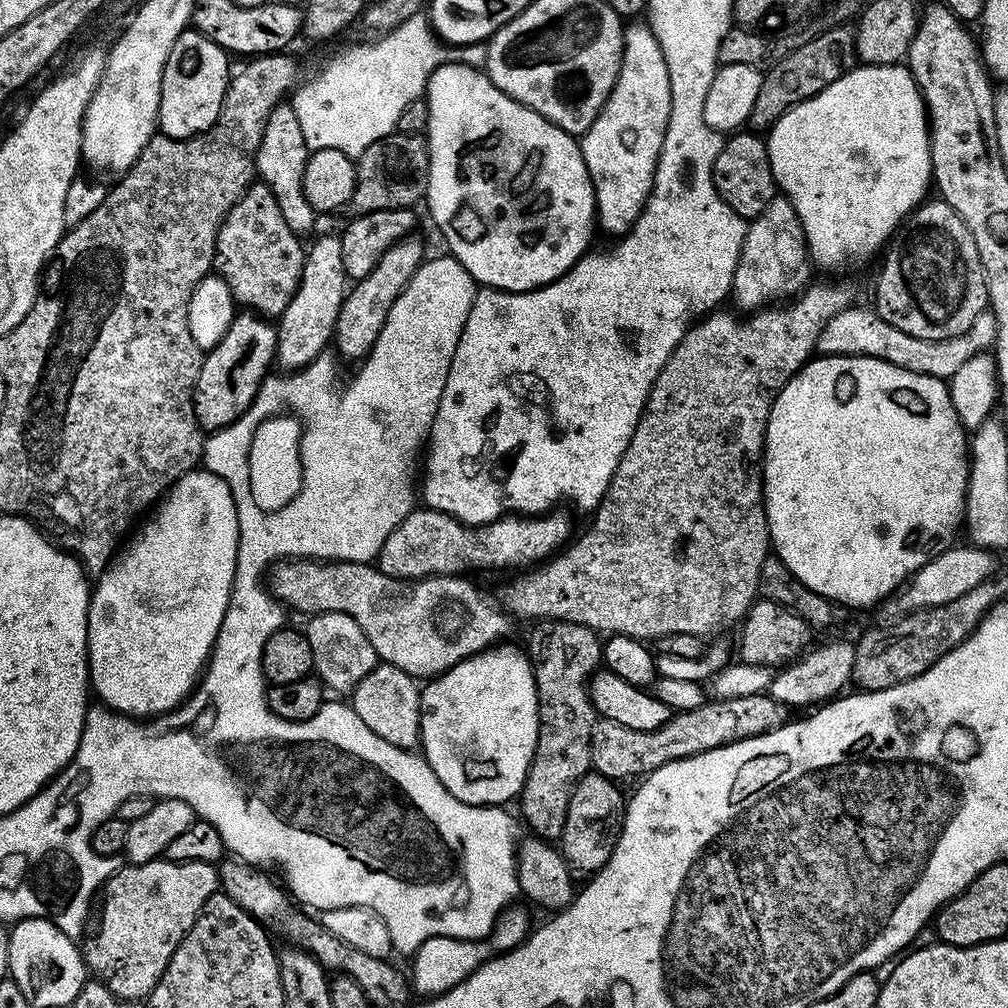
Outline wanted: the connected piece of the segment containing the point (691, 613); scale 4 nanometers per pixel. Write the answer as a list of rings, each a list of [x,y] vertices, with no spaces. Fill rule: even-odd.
[[[828,280],[825,284],[809,283],[799,296],[789,299],[783,306],[769,306],[744,315],[735,311],[732,313],[713,310],[697,319],[676,344],[670,358],[665,361],[663,370],[652,383],[652,395],[648,397],[648,404],[640,416],[640,425],[630,438],[630,446],[626,446],[626,454],[622,454],[618,462],[618,470],[614,470],[614,478],[608,483],[606,494],[594,509],[596,521],[580,537],[577,535],[559,554],[553,555],[531,570],[521,571],[524,572],[521,576],[506,581],[500,588],[500,596],[498,595],[500,607],[517,621],[565,620],[591,628],[597,634],[629,636],[645,642],[657,642],[670,634],[692,634],[708,638],[711,632],[720,632],[727,624],[735,625],[743,621],[744,615],[752,607],[760,591],[762,562],[770,555],[772,543],[768,515],[764,509],[763,465],[764,439],[772,403],[795,372],[813,359],[818,334],[822,334],[822,326],[826,326],[826,322],[830,322],[834,314],[842,314],[842,310],[853,307],[853,304],[852,288],[846,281]]]

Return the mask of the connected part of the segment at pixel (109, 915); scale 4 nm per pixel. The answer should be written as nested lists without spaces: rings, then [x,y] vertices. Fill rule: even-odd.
[[[161,858],[145,864],[128,864],[120,867],[102,889],[104,905],[100,908],[100,929],[92,937],[89,935],[82,944],[82,955],[87,971],[118,998],[143,1001],[152,993],[154,986],[158,986],[158,978],[162,978],[174,950],[178,950],[190,926],[194,926],[206,898],[210,898],[217,891],[216,864],[206,862],[177,864],[174,860]]]

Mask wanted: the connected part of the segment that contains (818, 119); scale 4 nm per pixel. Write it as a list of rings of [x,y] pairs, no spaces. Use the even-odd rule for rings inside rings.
[[[903,63],[886,66],[866,64],[853,68],[851,72],[845,72],[842,78],[838,78],[838,82],[826,86],[826,90],[822,90],[814,98],[802,100],[789,112],[782,114],[779,122],[767,133],[766,143],[770,154],[770,170],[774,170],[776,187],[794,206],[808,243],[811,263],[816,263],[820,268],[844,268],[852,260],[868,260],[876,251],[879,253],[891,241],[896,229],[907,220],[909,214],[925,203],[929,195],[928,188],[930,192],[934,184],[928,109],[924,107],[924,99],[920,96],[920,87],[916,85],[915,78]]]

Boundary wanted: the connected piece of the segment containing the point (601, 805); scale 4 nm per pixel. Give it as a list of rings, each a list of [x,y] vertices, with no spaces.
[[[589,770],[570,794],[570,806],[566,806],[566,826],[562,826],[558,847],[568,863],[568,869],[577,877],[595,876],[602,866],[606,866],[614,850],[626,811],[626,796],[620,793],[620,788],[617,781],[608,780],[602,773]]]

